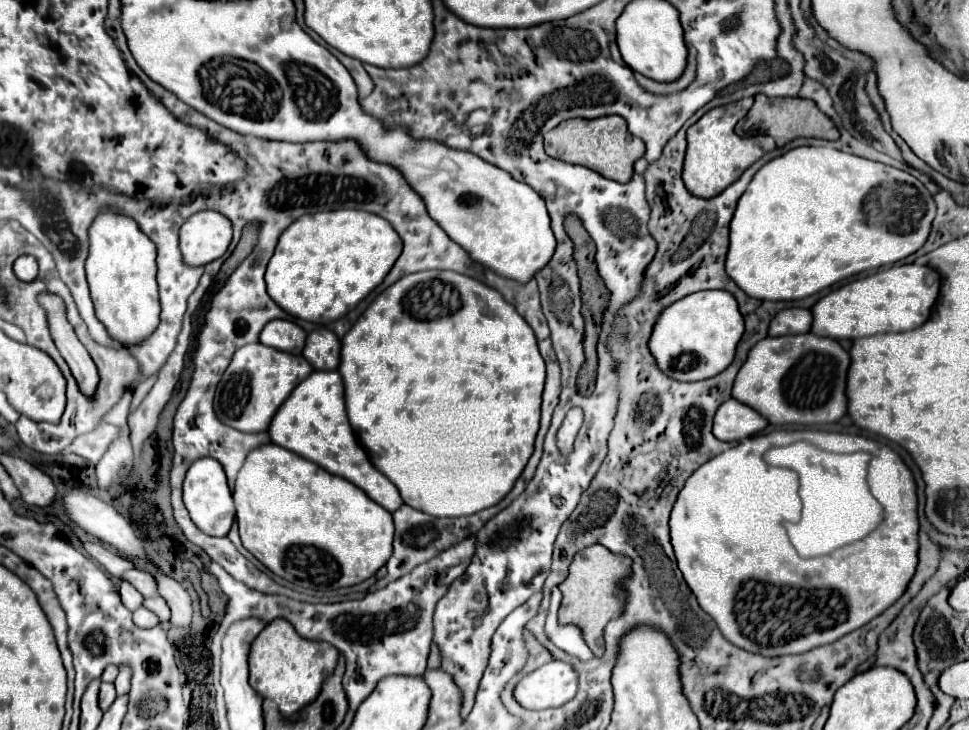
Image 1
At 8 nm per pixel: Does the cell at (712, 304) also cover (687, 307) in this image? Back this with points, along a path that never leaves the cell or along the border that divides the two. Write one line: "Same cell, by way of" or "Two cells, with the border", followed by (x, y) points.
Same cell, by way of (699, 306)

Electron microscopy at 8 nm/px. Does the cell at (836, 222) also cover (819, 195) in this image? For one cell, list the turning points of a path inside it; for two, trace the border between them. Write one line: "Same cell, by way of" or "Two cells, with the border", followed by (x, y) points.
Same cell, by way of (828, 211)

